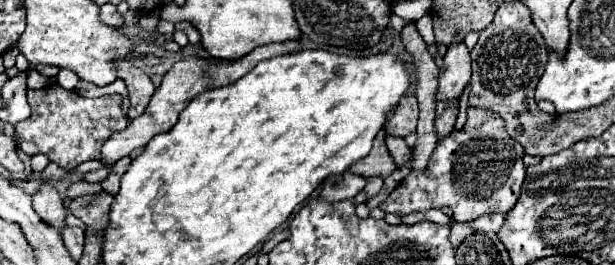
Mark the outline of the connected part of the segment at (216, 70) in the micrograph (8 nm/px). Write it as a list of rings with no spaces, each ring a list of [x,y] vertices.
[[[291,41],[291,43],[275,43],[275,45],[263,45],[263,47],[257,47],[253,49],[249,55],[245,55],[243,59],[237,59],[237,61],[205,61],[205,59],[197,59],[197,57],[189,57],[189,59],[183,59],[179,63],[175,63],[171,67],[171,71],[163,77],[161,85],[157,87],[155,95],[151,97],[145,113],[137,119],[131,119],[129,125],[115,133],[111,139],[107,139],[107,143],[103,143],[101,147],[101,155],[99,155],[99,161],[103,165],[113,165],[115,161],[119,161],[121,157],[129,155],[135,147],[145,147],[151,137],[155,137],[157,133],[165,133],[169,131],[175,123],[177,123],[177,117],[179,113],[189,105],[189,101],[193,97],[197,97],[199,93],[203,91],[209,91],[209,89],[217,89],[217,87],[225,87],[225,85],[231,85],[235,83],[237,79],[245,77],[259,61],[265,61],[265,59],[271,59],[271,57],[277,57],[277,55],[283,55],[283,53],[293,53],[301,47],[299,41]]]

